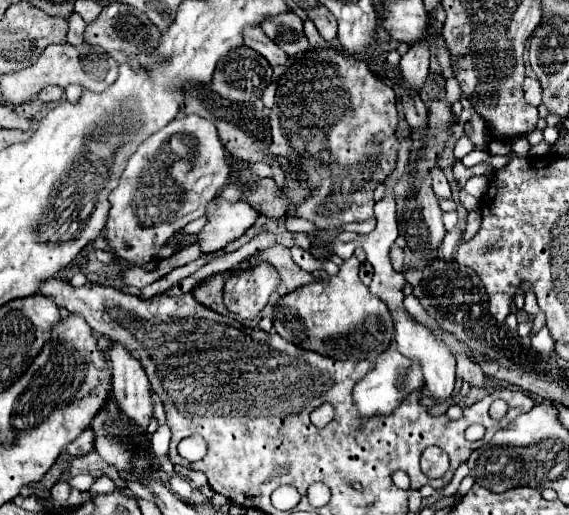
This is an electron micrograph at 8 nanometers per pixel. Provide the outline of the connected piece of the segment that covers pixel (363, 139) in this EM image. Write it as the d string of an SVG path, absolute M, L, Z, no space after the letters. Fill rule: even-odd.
M334 46L316 48L298 58L278 80L276 102L270 112L272 126L272 152L278 156L286 156L288 160L300 164L308 172L308 182L302 184L292 180L286 174L286 188L282 190L290 198L290 216L302 216L316 222L320 240L332 240L338 230L336 226L346 222L366 222L374 216L374 190L382 184L396 166L396 152L400 148L400 140L396 138L398 128L398 108L394 90L384 84L378 76L374 76L366 62L356 56L348 56ZM308 198L316 198L316 212Z

